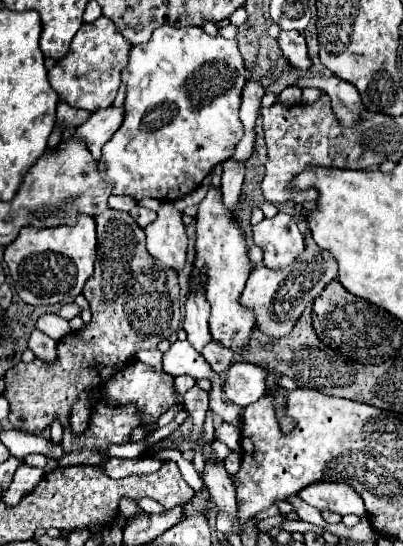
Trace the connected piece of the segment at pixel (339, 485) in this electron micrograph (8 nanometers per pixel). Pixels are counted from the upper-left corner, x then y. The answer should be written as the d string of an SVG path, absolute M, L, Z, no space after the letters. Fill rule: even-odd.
M314 482L298 492L298 496L318 510L330 510L336 514L367 516L362 498L350 484L344 482Z

